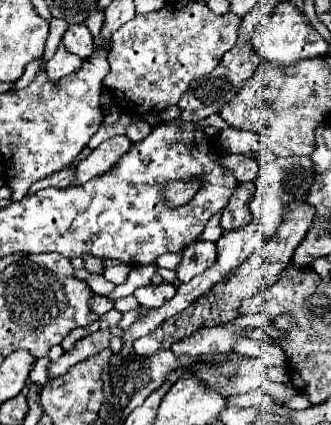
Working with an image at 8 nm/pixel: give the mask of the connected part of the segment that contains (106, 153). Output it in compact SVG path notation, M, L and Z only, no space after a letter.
M117 135L117 137L111 137L107 141L103 141L97 149L93 149L93 153L83 159L77 169L75 169L75 179L71 185L83 185L87 181L91 181L93 177L99 177L107 171L111 171L119 157L123 153L127 153L131 149L131 141L125 137L125 135Z

